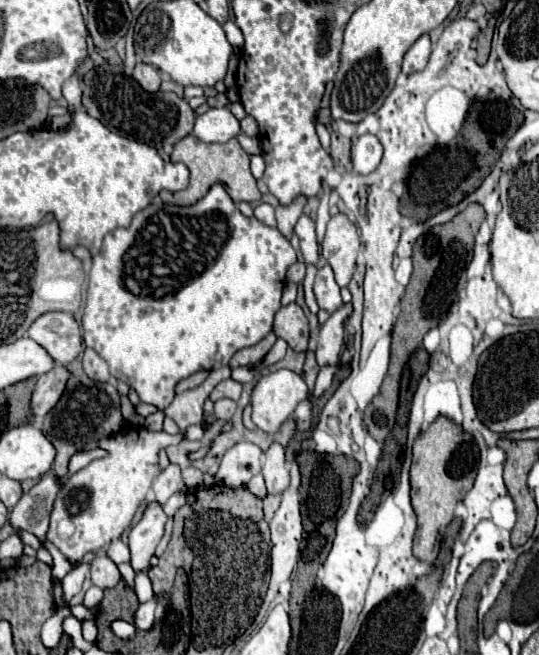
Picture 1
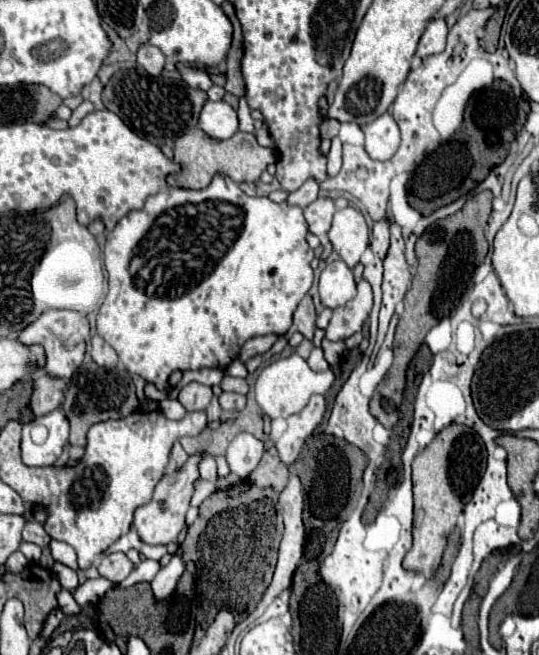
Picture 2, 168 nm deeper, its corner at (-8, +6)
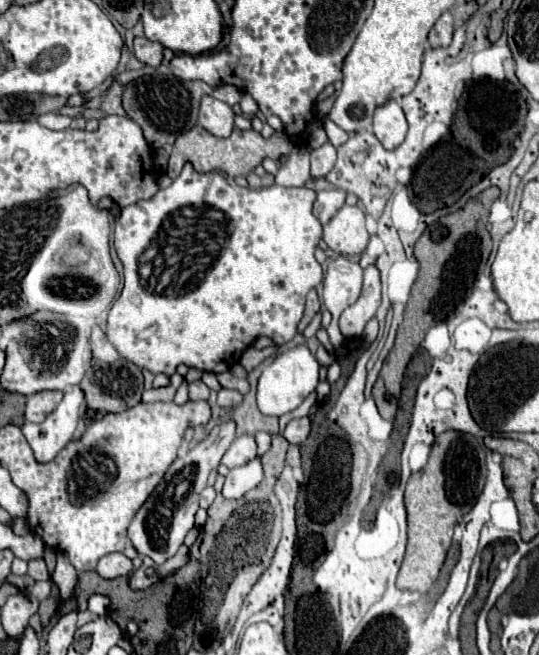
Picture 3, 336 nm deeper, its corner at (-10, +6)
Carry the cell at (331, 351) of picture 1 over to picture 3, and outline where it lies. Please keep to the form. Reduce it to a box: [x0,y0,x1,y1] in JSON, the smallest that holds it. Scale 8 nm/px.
[340,265,380,337]

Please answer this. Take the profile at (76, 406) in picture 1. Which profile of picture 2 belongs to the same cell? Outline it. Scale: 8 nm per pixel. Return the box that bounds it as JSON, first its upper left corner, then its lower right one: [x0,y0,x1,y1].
[62,357,140,445]

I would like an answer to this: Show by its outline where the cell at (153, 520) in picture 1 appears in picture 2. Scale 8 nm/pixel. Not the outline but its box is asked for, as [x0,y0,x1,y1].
[132,453,202,545]

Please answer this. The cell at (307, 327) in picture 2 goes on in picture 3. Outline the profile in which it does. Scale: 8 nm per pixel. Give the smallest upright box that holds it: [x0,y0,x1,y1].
[298,289,320,331]

